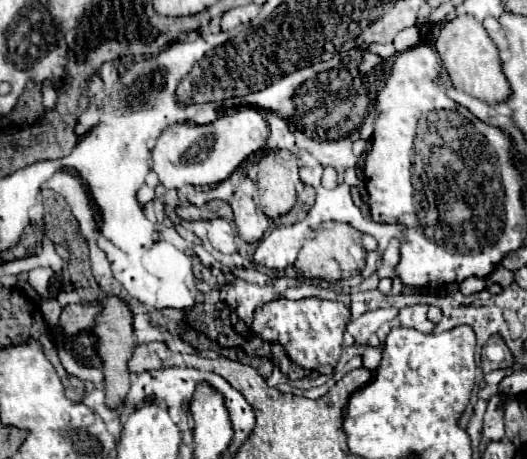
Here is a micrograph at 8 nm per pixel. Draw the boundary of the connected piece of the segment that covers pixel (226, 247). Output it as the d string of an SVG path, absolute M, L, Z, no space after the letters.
M211 219L209 227L209 241L211 245L221 251L221 253L237 253L237 243L235 243L235 227L225 221L225 219Z

